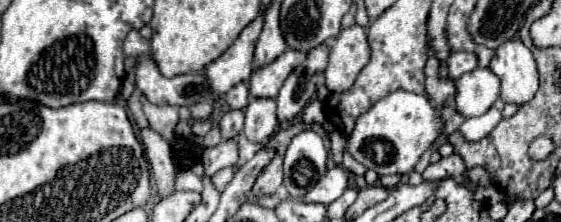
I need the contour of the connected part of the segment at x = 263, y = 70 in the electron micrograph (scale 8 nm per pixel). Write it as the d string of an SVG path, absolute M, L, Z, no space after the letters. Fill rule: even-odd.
M285 51L279 55L273 63L257 67L249 77L249 95L251 97L269 97L275 99L283 81L289 77L289 73L305 59L299 51Z

